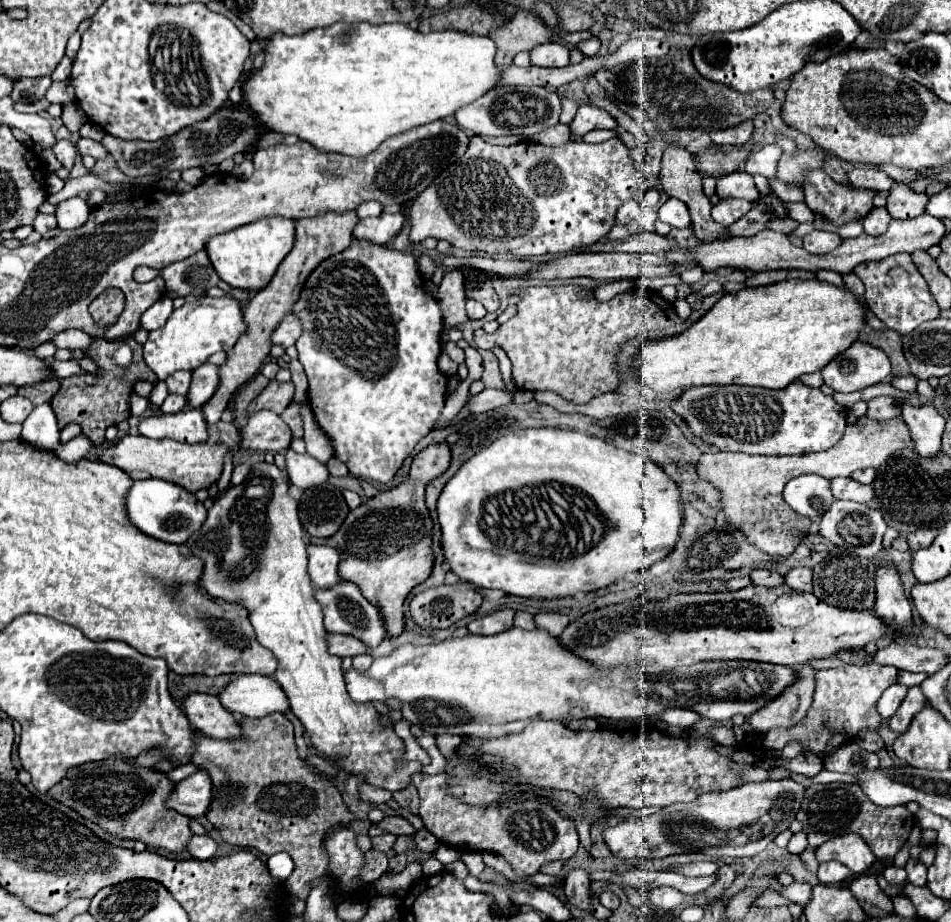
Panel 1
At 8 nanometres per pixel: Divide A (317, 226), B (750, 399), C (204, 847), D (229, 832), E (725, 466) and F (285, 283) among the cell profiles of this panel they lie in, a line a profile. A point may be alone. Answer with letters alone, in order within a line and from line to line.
A F
B
C
D
E

